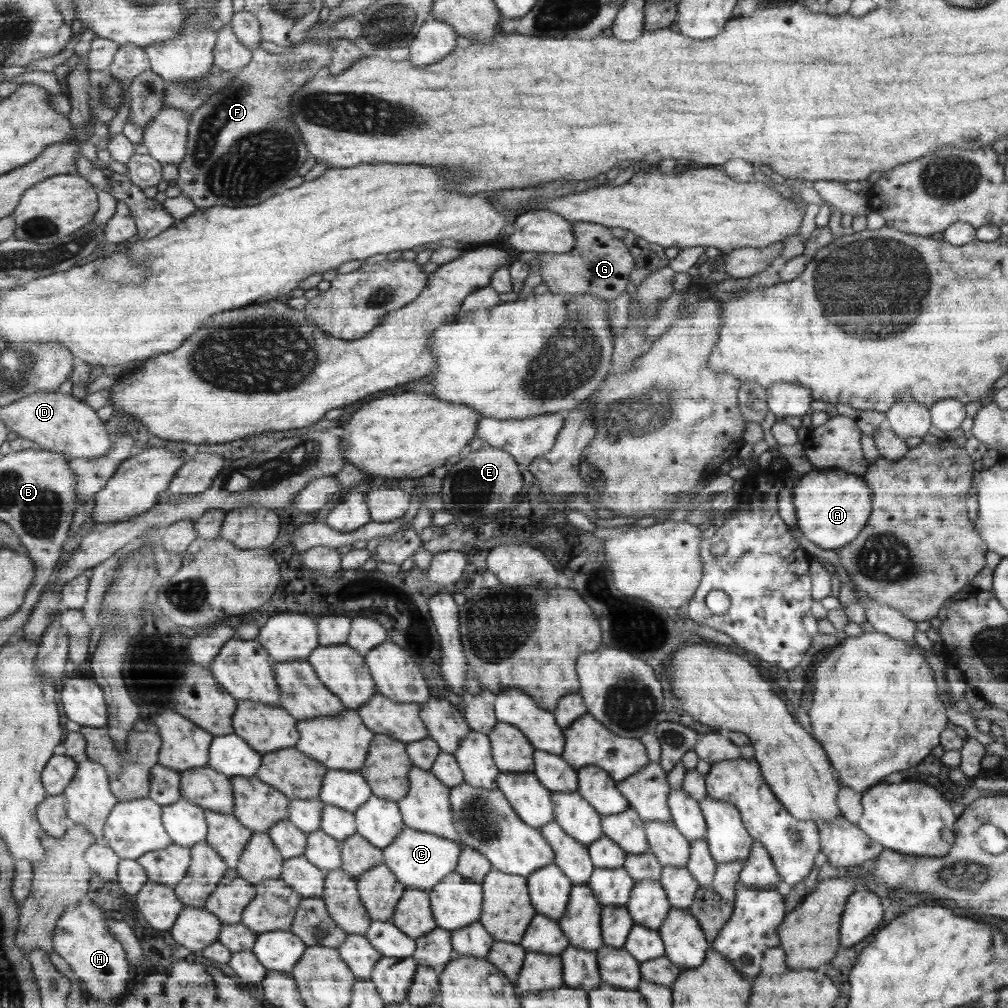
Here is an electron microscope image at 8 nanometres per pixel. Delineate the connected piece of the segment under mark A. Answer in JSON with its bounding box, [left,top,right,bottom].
[792,468,872,551]

